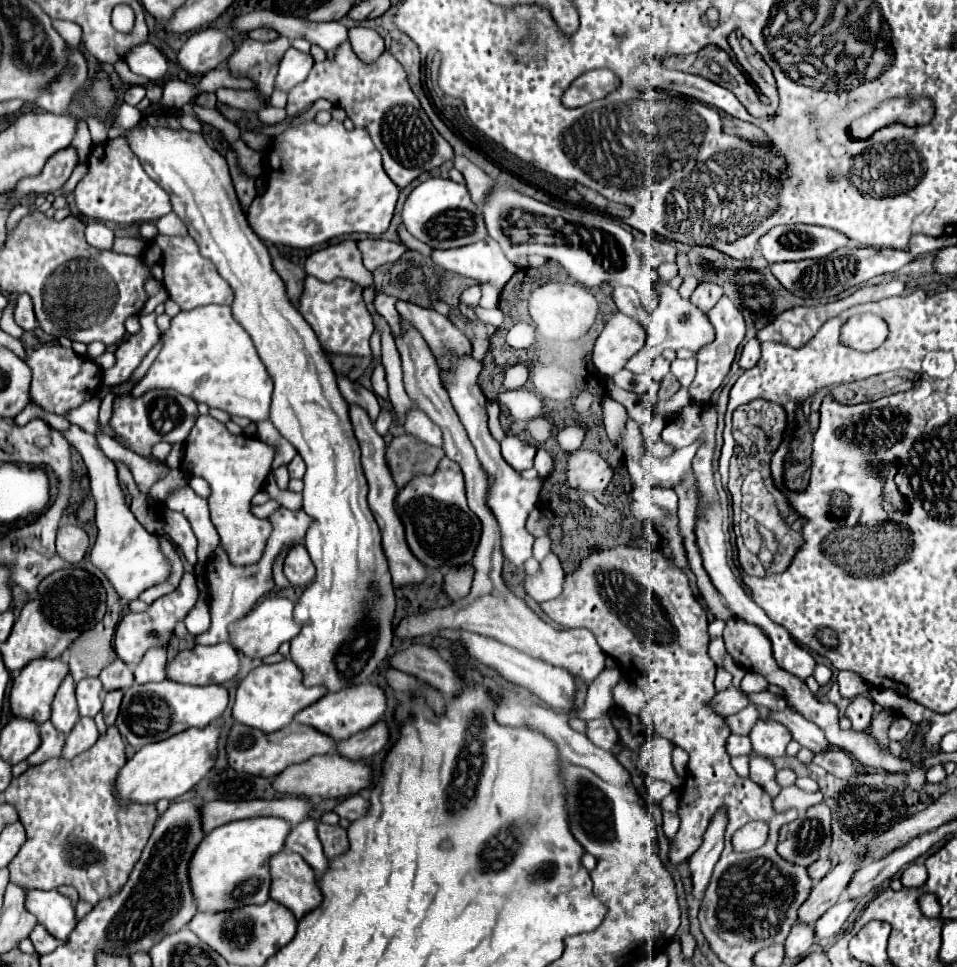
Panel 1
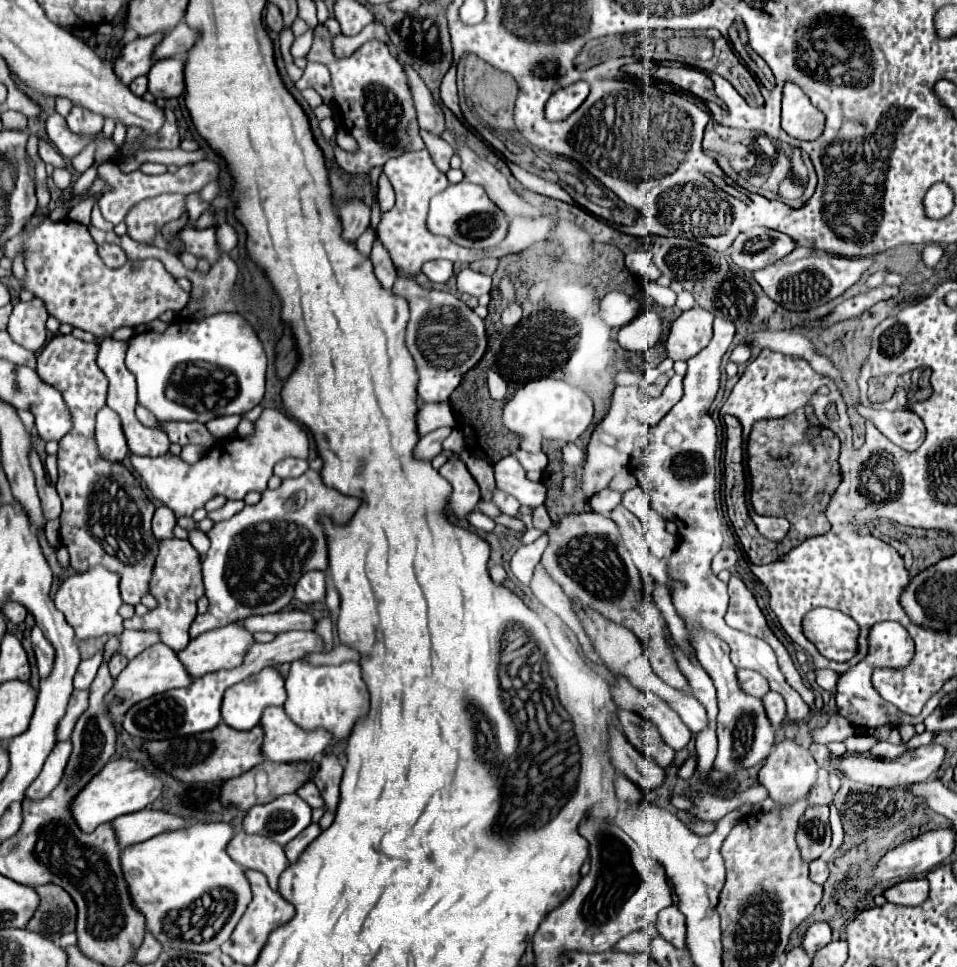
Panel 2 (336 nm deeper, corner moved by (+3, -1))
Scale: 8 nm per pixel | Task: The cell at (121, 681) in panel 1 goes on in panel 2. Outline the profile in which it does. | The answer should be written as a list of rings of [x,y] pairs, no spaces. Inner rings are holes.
[[[129,629],[129,631],[123,631],[121,633],[121,647],[119,651],[131,659],[135,655],[139,655],[143,649],[159,643],[159,633],[157,631],[135,631],[135,629]]]

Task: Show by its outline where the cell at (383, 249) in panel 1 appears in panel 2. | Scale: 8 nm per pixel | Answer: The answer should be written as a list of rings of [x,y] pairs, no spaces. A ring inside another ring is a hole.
[[[437,259],[437,261],[429,261],[423,265],[423,273],[433,281],[433,283],[445,283],[451,279],[453,275],[453,263],[451,261],[443,261],[443,259]]]

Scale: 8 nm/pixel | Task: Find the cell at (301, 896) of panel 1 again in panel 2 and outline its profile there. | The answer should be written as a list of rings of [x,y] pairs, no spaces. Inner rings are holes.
[[[243,829],[235,831],[235,837],[227,843],[227,855],[245,869],[261,871],[267,877],[271,889],[277,889],[279,875],[289,865],[279,843],[263,835],[249,835]]]

